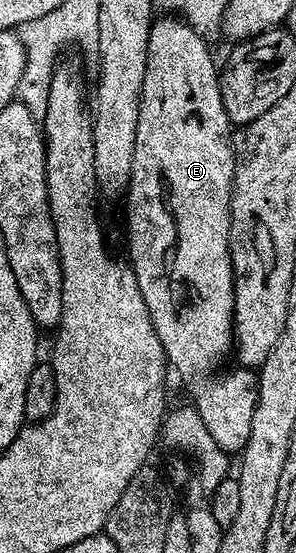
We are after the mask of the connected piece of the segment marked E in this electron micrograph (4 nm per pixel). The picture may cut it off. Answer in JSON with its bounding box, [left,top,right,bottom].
[126,17,258,453]

